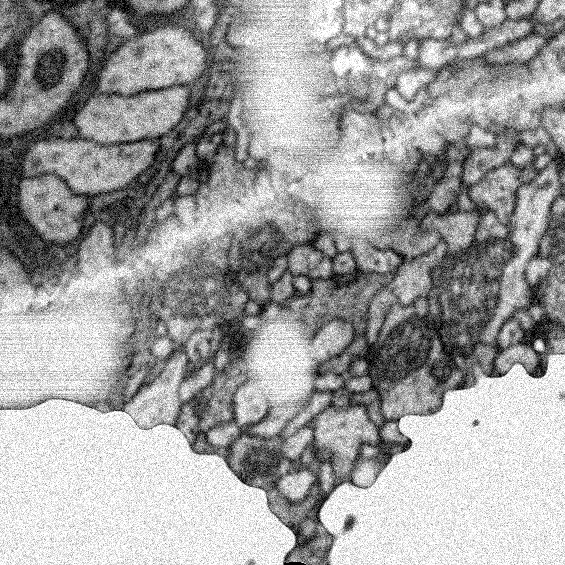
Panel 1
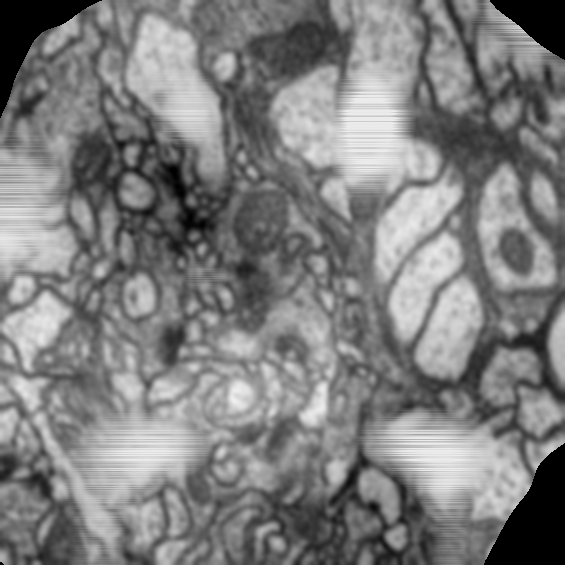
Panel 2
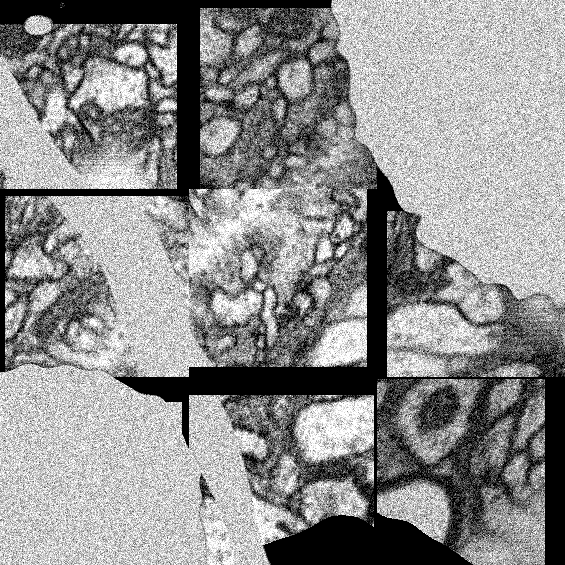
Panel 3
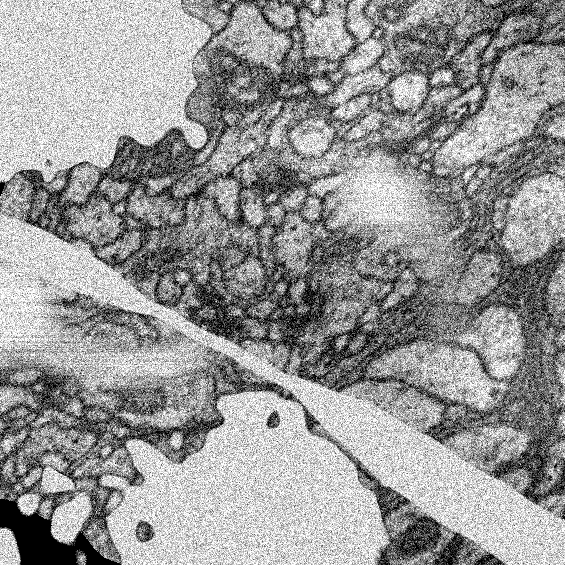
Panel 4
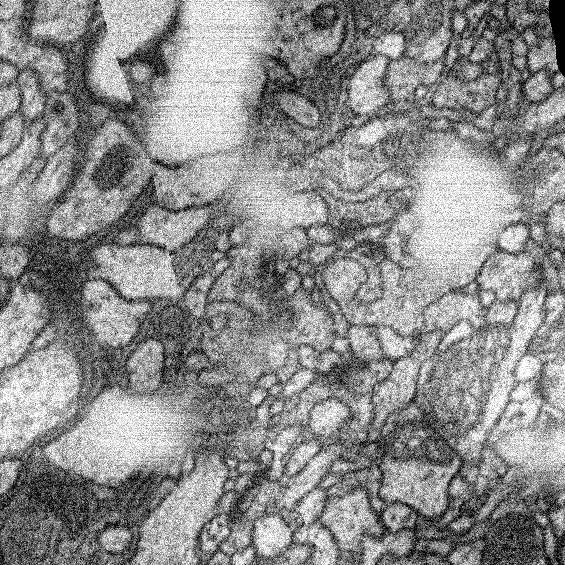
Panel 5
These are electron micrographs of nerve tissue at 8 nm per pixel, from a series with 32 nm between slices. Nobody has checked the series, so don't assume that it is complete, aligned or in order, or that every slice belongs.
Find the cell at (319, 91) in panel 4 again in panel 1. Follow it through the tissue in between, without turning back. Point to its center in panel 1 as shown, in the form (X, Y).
(330, 382)

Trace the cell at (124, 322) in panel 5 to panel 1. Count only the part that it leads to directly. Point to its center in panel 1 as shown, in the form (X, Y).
(55, 212)

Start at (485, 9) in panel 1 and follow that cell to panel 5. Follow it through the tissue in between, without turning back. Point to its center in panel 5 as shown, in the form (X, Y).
(539, 87)

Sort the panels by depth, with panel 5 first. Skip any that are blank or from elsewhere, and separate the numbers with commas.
5, 4, 2, 3, 1

